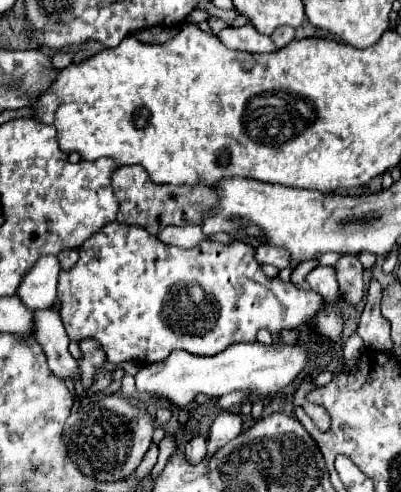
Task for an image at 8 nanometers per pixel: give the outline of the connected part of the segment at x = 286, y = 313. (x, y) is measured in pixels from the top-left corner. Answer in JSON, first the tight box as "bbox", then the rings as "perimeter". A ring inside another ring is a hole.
{"bbox":[57,222,325,364],"perimeter":[[[109,222],[105,224],[105,228],[101,228],[99,232],[95,232],[93,236],[89,236],[89,240],[85,240],[85,244],[79,248],[79,262],[75,264],[73,270],[69,272],[61,272],[59,274],[59,286],[57,286],[57,298],[61,300],[61,318],[67,330],[69,340],[73,342],[81,342],[87,338],[93,338],[101,344],[103,352],[107,354],[107,362],[111,364],[121,364],[127,360],[137,360],[141,364],[153,364],[153,362],[161,362],[165,360],[173,350],[185,350],[189,354],[197,354],[197,356],[215,356],[217,352],[223,352],[229,344],[235,342],[255,342],[255,334],[261,328],[267,328],[271,334],[279,334],[281,330],[289,330],[289,328],[297,328],[303,326],[307,322],[313,320],[313,316],[325,308],[325,300],[321,296],[317,296],[317,292],[313,290],[299,290],[293,282],[281,282],[277,278],[269,278],[261,272],[261,266],[255,260],[255,250],[241,242],[241,240],[233,240],[231,244],[219,244],[219,242],[201,242],[195,248],[179,248],[179,246],[167,246],[163,242],[159,242],[155,236],[151,236],[147,230],[139,228],[139,226],[127,226],[121,222]],[[189,290],[203,290],[207,294],[205,300],[195,302],[189,300]]]}

